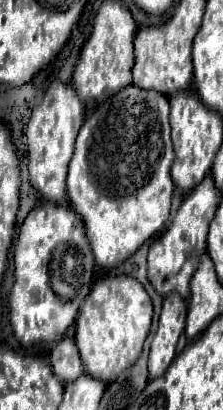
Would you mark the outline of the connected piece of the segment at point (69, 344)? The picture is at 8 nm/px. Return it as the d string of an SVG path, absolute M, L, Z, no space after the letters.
M63 337L55 343L51 349L51 365L53 373L63 381L75 381L83 373L83 361L79 355L79 349L71 337Z

